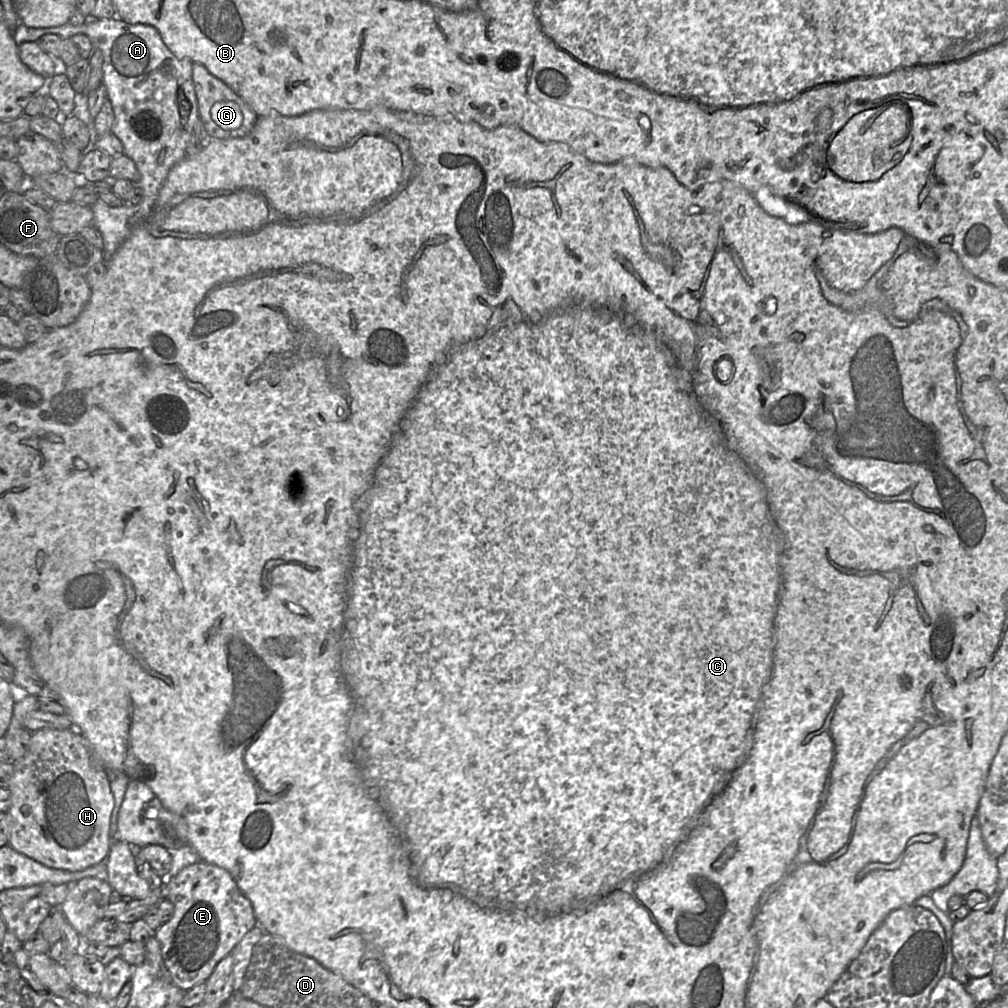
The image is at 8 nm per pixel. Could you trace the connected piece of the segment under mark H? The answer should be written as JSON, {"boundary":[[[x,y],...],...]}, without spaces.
{"boundary":[[[73,725],[70,729],[43,728],[31,731],[26,754],[12,762],[14,773],[9,781],[11,806],[9,816],[10,845],[37,862],[55,869],[81,871],[103,861],[111,847],[111,813],[114,796],[110,774],[96,756],[90,741]]]}

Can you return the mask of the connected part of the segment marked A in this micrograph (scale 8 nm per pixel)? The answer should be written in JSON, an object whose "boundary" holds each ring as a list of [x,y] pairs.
{"boundary":[[[118,17],[108,19],[88,19],[84,24],[74,26],[66,23],[62,26],[49,28],[28,27],[19,23],[13,36],[17,45],[24,42],[37,42],[45,34],[56,34],[61,38],[71,38],[76,34],[85,34],[91,40],[94,49],[99,49],[103,55],[102,84],[107,90],[114,111],[112,133],[123,144],[124,154],[130,157],[140,172],[140,184],[144,191],[142,201],[137,205],[122,205],[112,207],[100,198],[90,207],[94,215],[94,226],[101,232],[104,242],[104,261],[110,261],[127,238],[145,222],[153,213],[157,204],[160,190],[171,168],[185,158],[188,136],[193,132],[193,127],[198,115],[197,99],[192,80],[192,64],[189,59],[177,59],[164,44],[159,32],[148,24],[129,24]]]}

